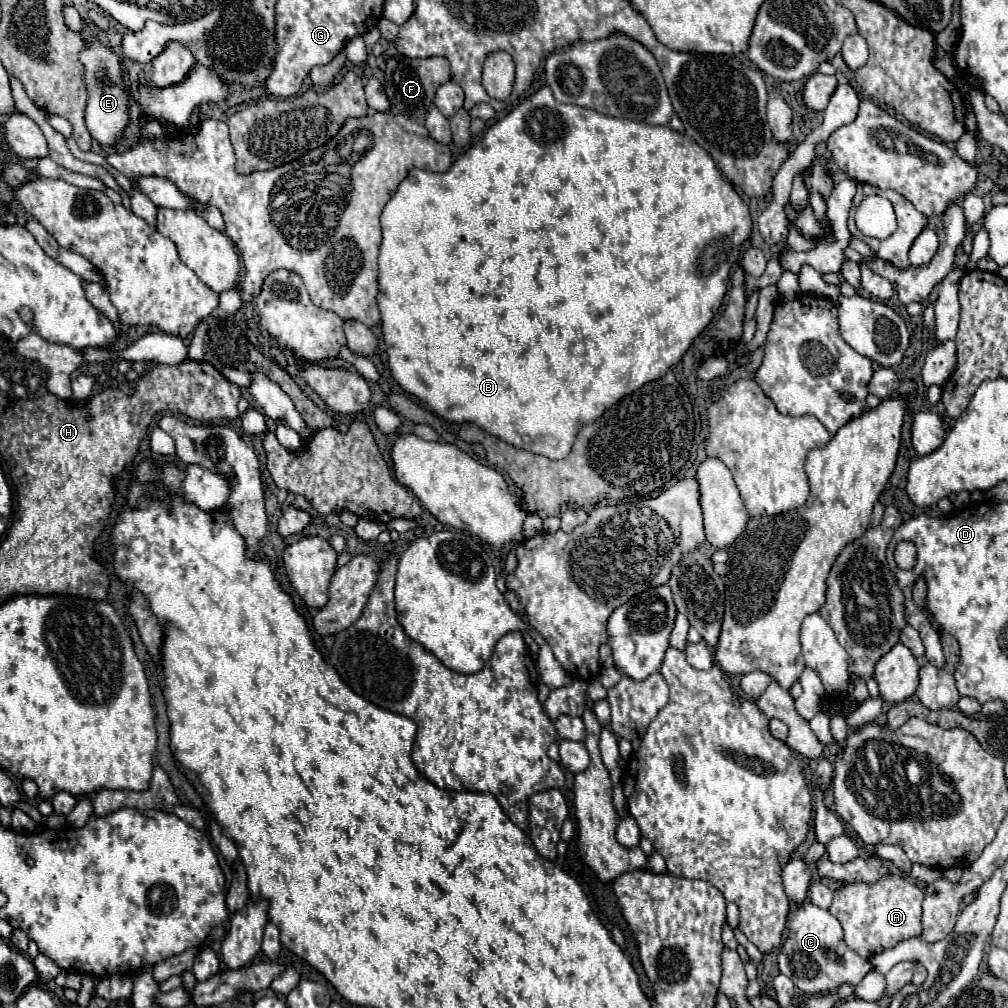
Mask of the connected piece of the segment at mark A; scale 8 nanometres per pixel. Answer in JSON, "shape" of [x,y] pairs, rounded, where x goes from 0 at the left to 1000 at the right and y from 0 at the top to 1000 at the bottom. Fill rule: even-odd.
{"shape":[[[879,867],[867,877],[859,875],[837,877],[833,883],[827,885],[823,907],[833,913],[837,921],[839,938],[849,946],[853,946],[855,950],[863,950],[871,944],[887,940],[895,933],[913,929],[915,893],[917,893],[917,883],[913,879],[891,867]]]}

